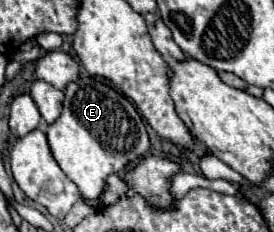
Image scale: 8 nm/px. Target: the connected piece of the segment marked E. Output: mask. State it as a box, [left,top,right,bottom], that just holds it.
[46,77,148,199]

